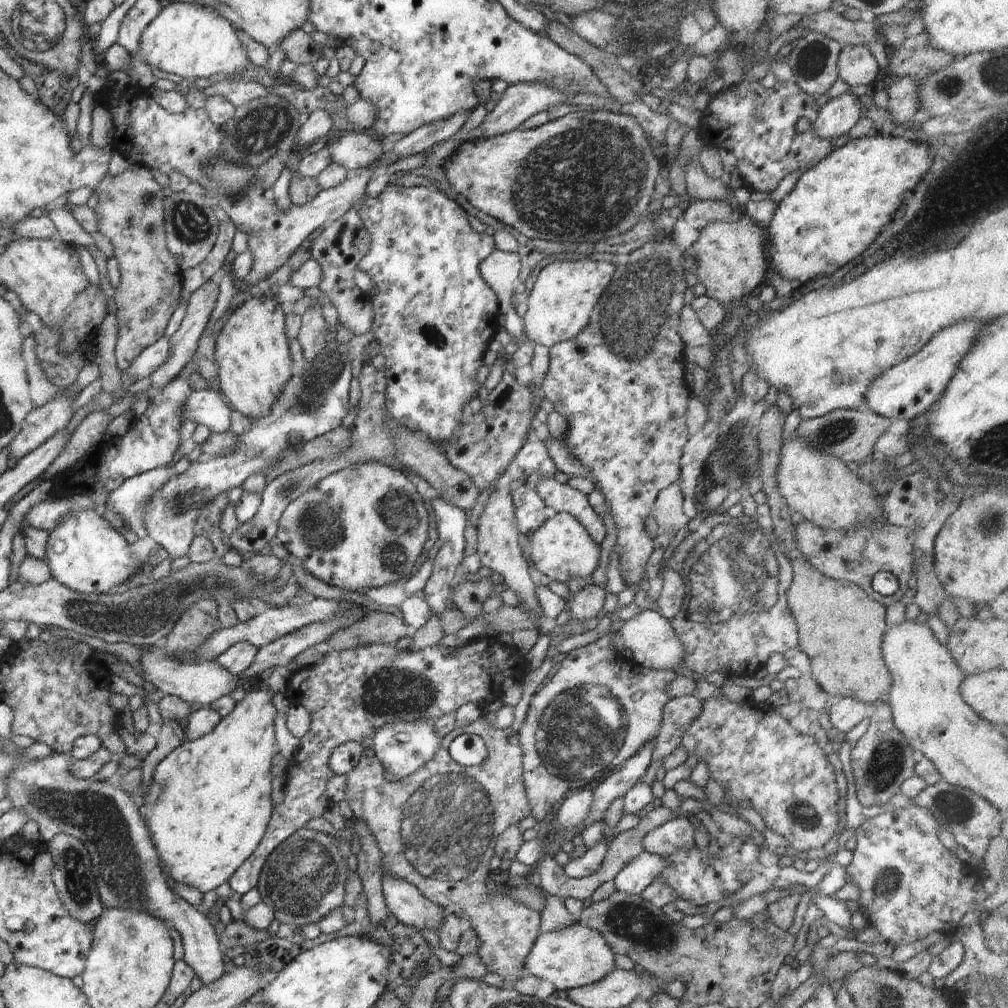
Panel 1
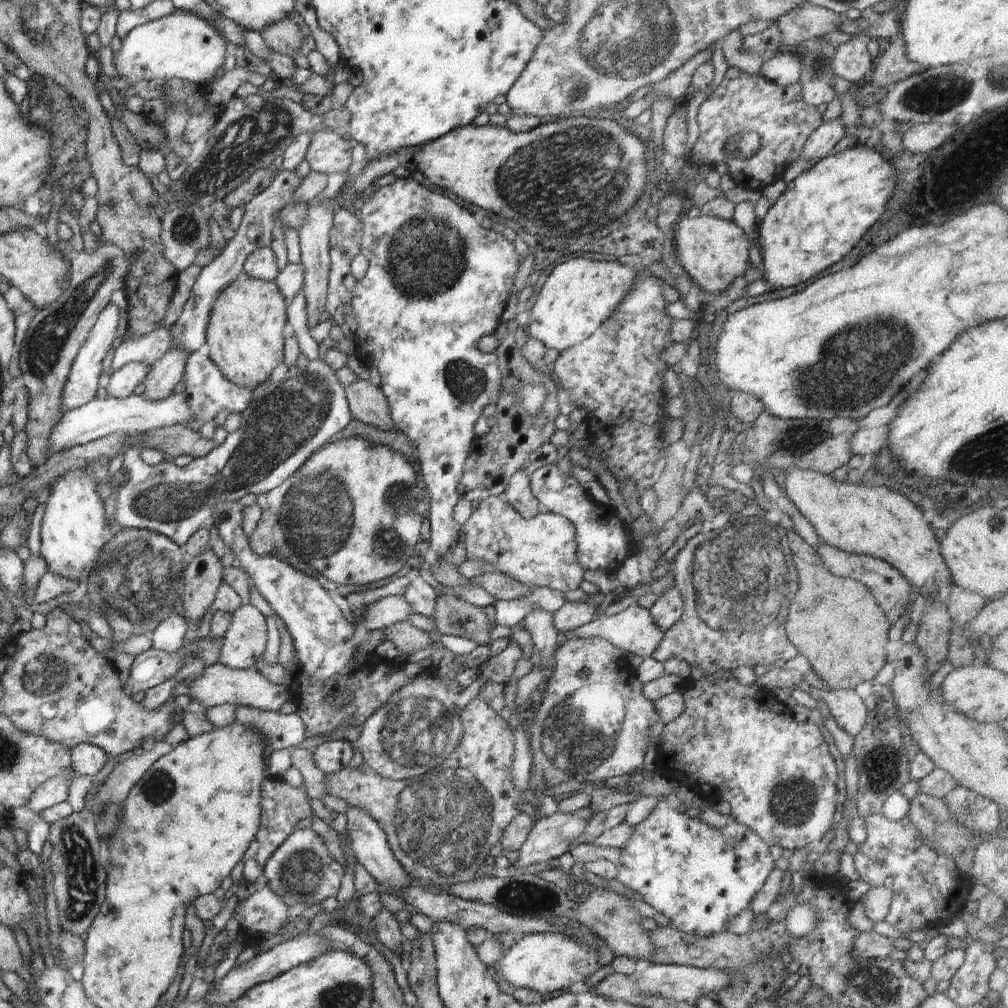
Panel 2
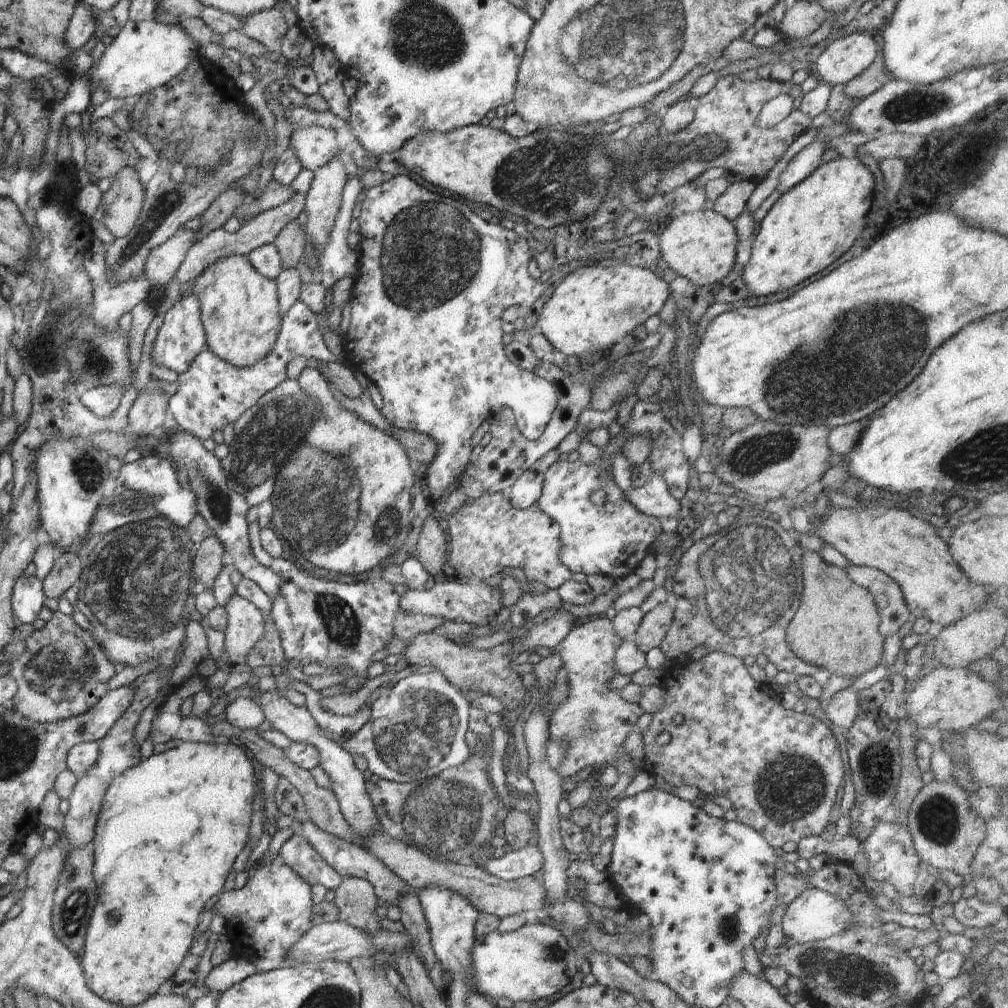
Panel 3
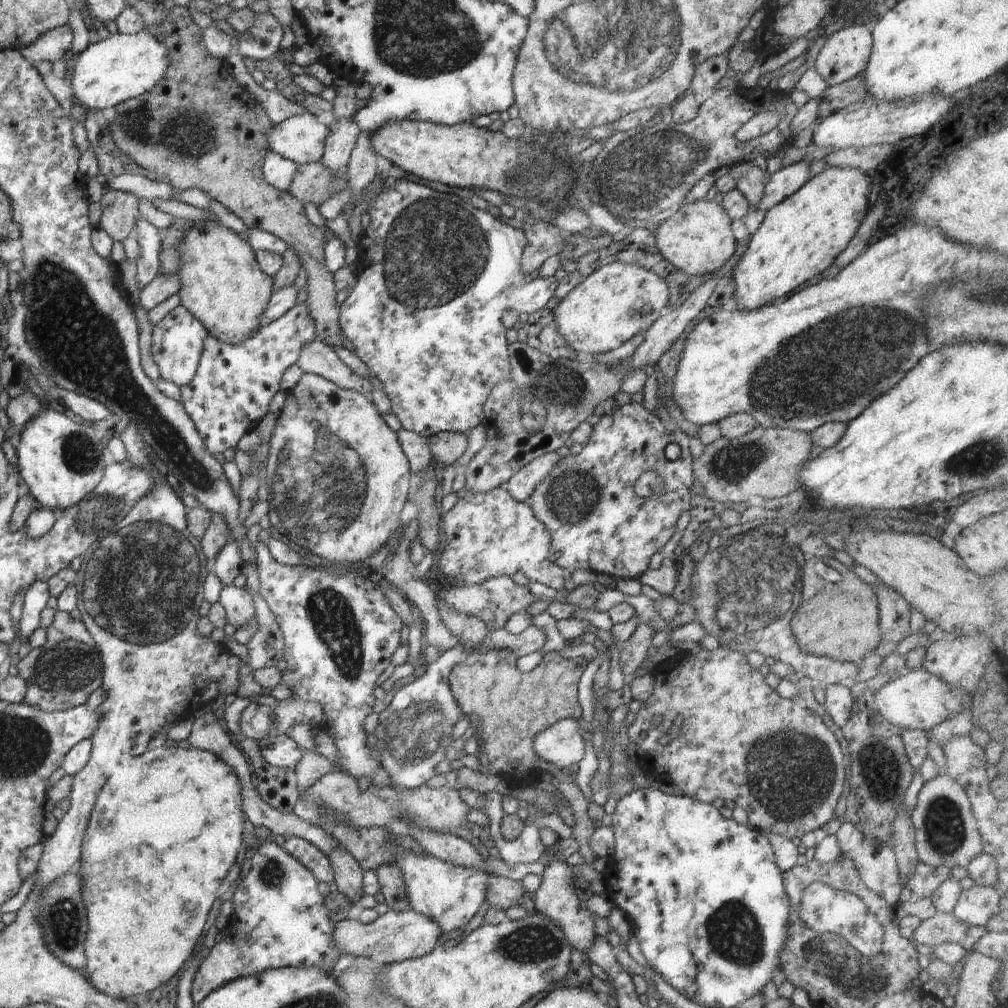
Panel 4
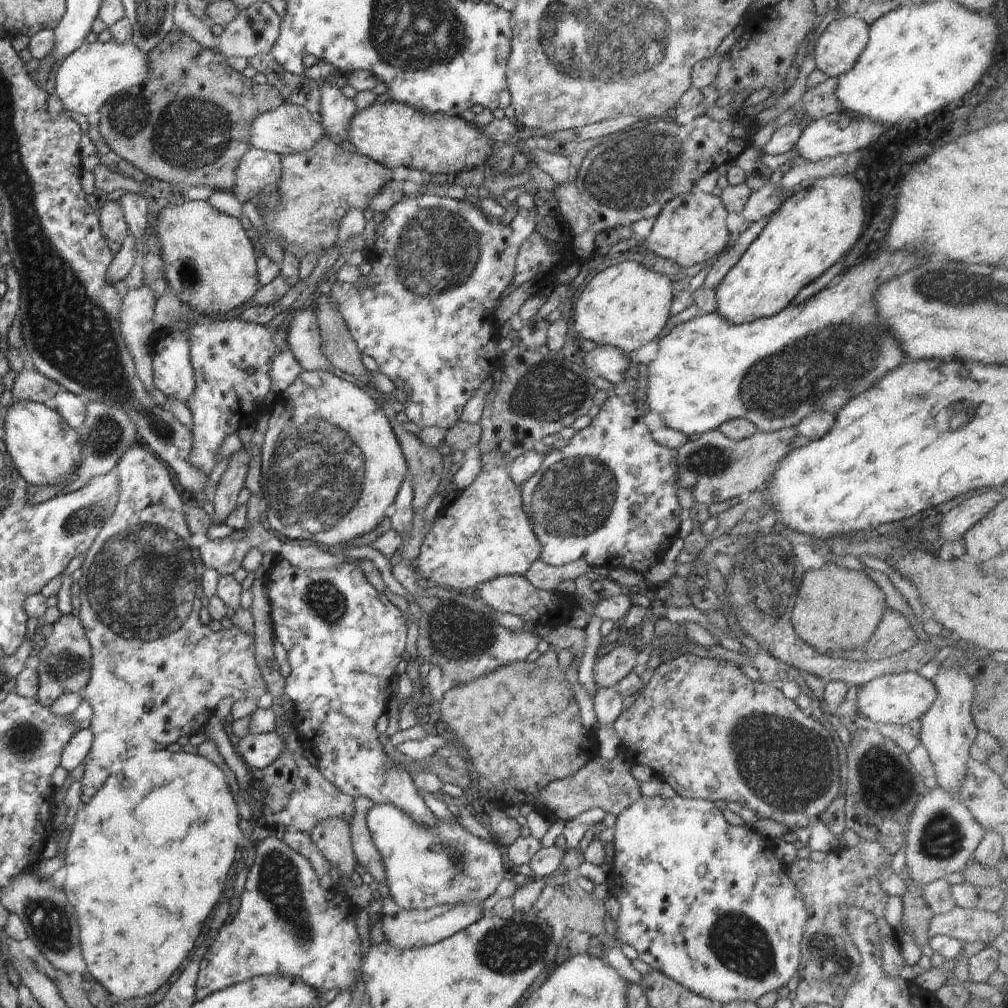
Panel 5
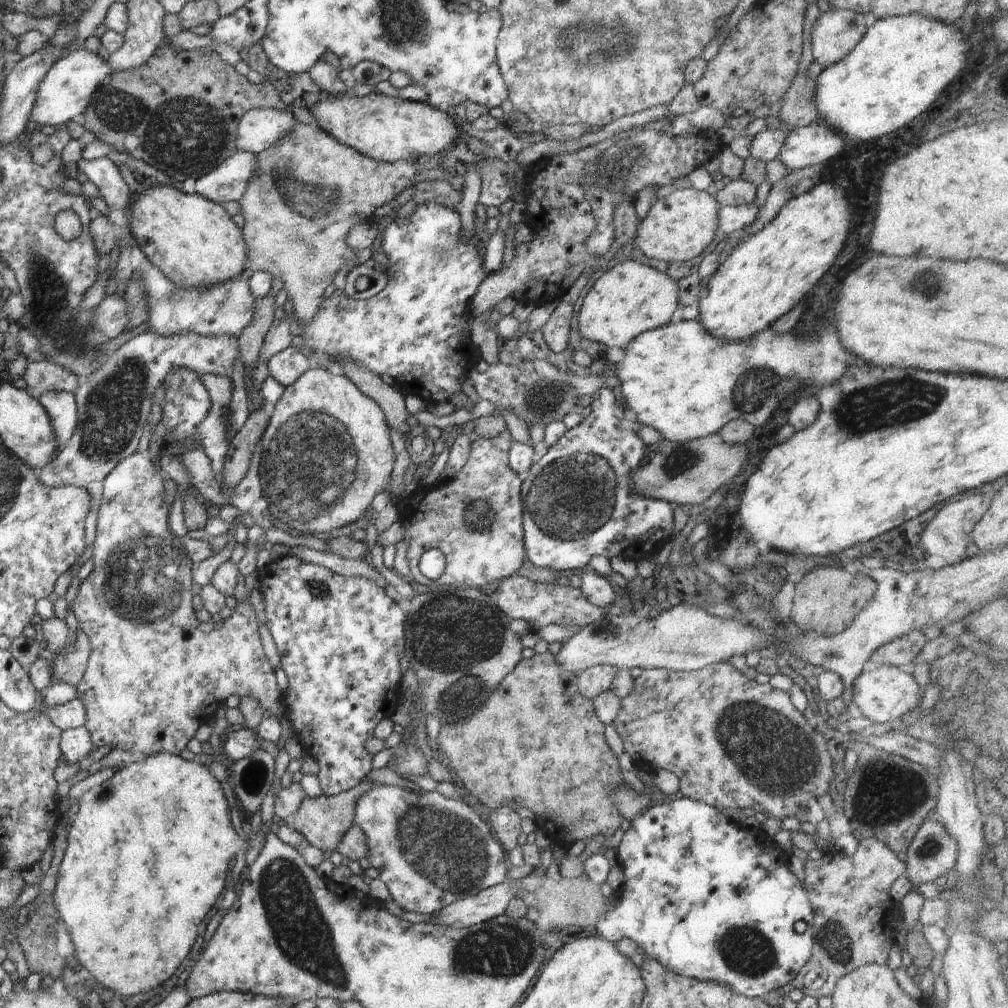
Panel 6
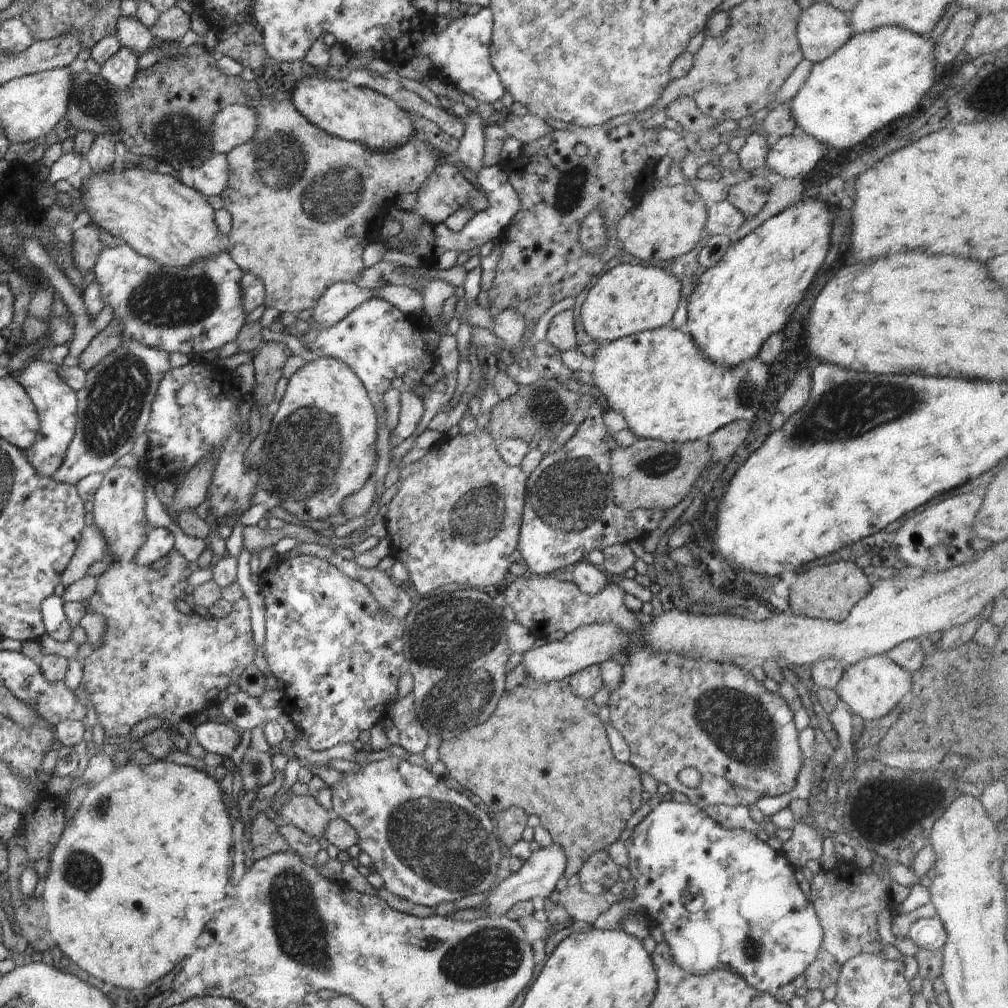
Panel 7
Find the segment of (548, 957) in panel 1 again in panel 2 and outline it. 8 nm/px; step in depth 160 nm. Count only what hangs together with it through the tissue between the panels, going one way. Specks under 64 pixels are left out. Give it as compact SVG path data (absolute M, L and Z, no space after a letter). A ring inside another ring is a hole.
M528 933L504 952L490 971L516 988L530 988L541 996L568 990L574 982L585 983L601 967L598 958L599 953L594 949L583 947L564 933Z

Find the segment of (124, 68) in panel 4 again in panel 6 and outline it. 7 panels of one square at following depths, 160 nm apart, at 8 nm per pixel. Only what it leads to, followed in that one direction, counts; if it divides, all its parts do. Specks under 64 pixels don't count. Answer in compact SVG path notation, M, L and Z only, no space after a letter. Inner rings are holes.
M82 47L80 50L69 52L60 58L36 88L34 106L30 110L28 120L35 122L36 126L60 126L73 121L78 114L83 114L92 100L94 92L108 80L108 74L113 74L108 61L102 60L97 53L90 52Z

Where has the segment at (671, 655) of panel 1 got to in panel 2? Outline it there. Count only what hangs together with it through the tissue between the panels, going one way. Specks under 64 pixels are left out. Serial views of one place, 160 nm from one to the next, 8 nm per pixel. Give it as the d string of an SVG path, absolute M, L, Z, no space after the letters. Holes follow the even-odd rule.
M630 605L626 610L613 616L606 616L602 612L597 615L596 620L591 620L580 628L565 632L557 633L557 648L559 649L566 641L575 639L576 637L602 637L609 640L614 646L621 648L626 654L634 654L643 659L651 656L658 648L663 639L664 633L661 632L659 626L654 622L649 609L642 608L640 605Z

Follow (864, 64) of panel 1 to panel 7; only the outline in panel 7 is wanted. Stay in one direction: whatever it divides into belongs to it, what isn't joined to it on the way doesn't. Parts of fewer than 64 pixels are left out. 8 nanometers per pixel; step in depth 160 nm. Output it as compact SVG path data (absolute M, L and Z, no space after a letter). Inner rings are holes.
M822 2L803 9L797 24L797 39L803 58L812 64L832 56L853 34L849 16Z

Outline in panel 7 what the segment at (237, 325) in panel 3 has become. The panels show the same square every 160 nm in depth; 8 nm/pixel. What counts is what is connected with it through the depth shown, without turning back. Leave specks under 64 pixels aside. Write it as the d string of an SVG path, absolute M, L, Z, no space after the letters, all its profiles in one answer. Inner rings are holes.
M134 167L125 168L120 174L113 170L99 175L91 174L85 184L77 186L81 196L74 198L74 209L90 210L93 224L108 230L137 253L155 260L158 264L174 268L187 267L196 261L216 257L217 253L225 250L226 236L218 231L212 205L204 199L201 192L194 187L187 187L173 176Z

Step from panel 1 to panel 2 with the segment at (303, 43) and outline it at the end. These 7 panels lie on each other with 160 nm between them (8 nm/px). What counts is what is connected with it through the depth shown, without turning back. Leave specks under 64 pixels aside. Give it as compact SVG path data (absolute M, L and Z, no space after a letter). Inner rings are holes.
M289 18L267 26L260 34L272 52L292 58L298 55L298 49L302 46L305 38L300 27Z

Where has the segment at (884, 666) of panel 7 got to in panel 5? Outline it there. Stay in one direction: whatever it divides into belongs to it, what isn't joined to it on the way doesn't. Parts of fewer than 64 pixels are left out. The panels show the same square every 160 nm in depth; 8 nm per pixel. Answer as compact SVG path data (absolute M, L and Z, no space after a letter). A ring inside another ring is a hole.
M917 671L882 675L858 689L857 707L859 711L870 720L882 725L902 726L919 721L937 699L933 682L919 675Z

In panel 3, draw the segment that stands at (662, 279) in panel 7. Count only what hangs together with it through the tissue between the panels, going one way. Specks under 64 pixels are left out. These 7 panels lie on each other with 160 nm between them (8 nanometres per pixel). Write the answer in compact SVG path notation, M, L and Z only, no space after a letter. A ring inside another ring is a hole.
M616 262L615 265L610 267L602 267L600 265L595 265L594 263L579 266L578 268L572 269L566 276L565 279L554 289L554 292L549 296L549 299L544 303L540 314L538 315L538 326L542 330L542 334L548 339L548 342L564 356L578 356L583 355L584 353L594 352L594 351L606 351L609 353L612 350L616 350L620 346L623 346L625 343L631 341L629 333L636 328L639 324L645 322L645 320L652 315L658 314L664 306L664 302L668 300L668 296L671 294L671 286L665 281L662 280L659 276L656 276L651 270L642 268L642 267L633 267L627 263Z

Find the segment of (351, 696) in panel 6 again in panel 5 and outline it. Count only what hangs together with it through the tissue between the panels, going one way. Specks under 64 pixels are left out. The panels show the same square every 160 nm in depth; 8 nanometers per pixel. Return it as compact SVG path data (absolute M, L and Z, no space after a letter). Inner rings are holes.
M275 556L275 560L272 566L269 568L268 573L264 577L265 587L267 590L268 600L271 606L271 621L272 628L277 638L277 642L280 642L284 647L285 653L284 658L287 658L291 673L285 678L284 694L292 700L296 712L292 720L292 724L296 726L299 730L298 738L303 744L304 750L312 750L319 758L319 765L317 769L321 772L326 780L332 786L338 788L341 793L351 796L353 799L360 794L368 796L370 800L373 800L374 805L389 804L394 805L396 808L402 809L413 821L418 825L425 825L426 827L432 827L437 825L437 818L434 813L428 808L422 796L418 794L418 788L412 782L412 772L420 772L421 766L418 761L409 757L406 754L399 752L396 747L394 747L389 740L389 733L385 732L378 734L376 732L376 720L380 718L380 715L386 712L386 704L391 699L389 692L386 691L386 686L392 676L394 676L394 669L396 665L402 660L401 654L405 652L406 649L406 624L408 620L406 619L406 614L402 613L388 598L384 593L376 590L365 574L361 571L361 568L352 561L348 561L339 567L327 569L308 569L304 570L301 568L296 568L292 566L287 560L282 559L280 556Z

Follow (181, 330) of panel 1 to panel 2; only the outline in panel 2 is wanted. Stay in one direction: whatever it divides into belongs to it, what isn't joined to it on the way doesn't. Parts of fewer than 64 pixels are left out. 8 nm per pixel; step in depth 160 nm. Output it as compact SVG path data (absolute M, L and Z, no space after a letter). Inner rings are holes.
M170 347L160 360L149 368L144 379L145 391L142 396L157 401L172 394L174 386L183 380L186 361L190 354Z

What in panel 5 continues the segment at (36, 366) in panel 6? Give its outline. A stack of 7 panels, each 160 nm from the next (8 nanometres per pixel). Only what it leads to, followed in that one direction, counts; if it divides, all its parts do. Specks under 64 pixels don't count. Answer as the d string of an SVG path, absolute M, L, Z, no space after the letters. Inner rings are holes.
M22 370L17 374L11 390L12 402L32 401L33 403L52 403L58 392L59 384L46 378L35 370Z

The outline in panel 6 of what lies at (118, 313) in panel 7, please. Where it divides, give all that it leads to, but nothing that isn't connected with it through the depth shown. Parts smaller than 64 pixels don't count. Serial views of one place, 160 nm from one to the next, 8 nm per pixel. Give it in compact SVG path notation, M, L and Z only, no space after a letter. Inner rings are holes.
M150 262L134 268L132 278L140 280L140 286L146 292L144 300L148 302L148 331L162 335L188 332L204 337L229 335L239 338L253 323L255 299L250 292L248 274L244 271L238 276L232 276L224 284L216 284L212 288L202 290L180 288Z

